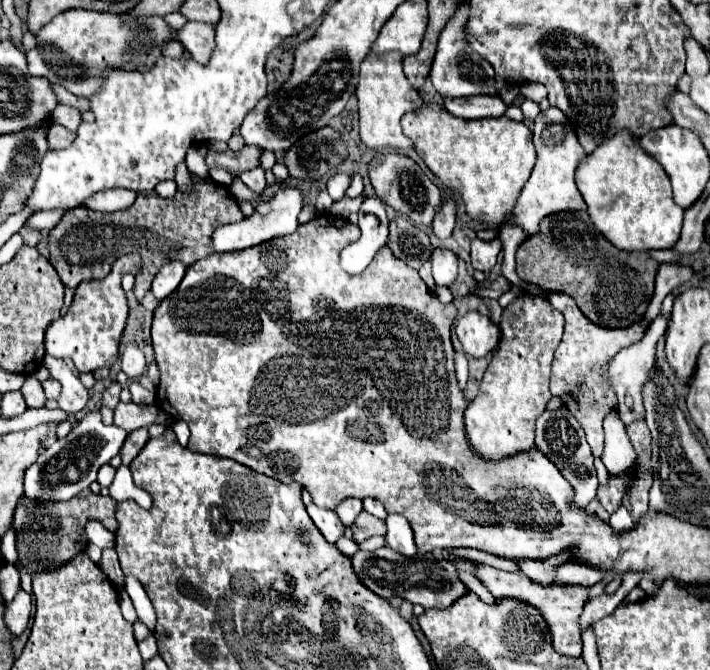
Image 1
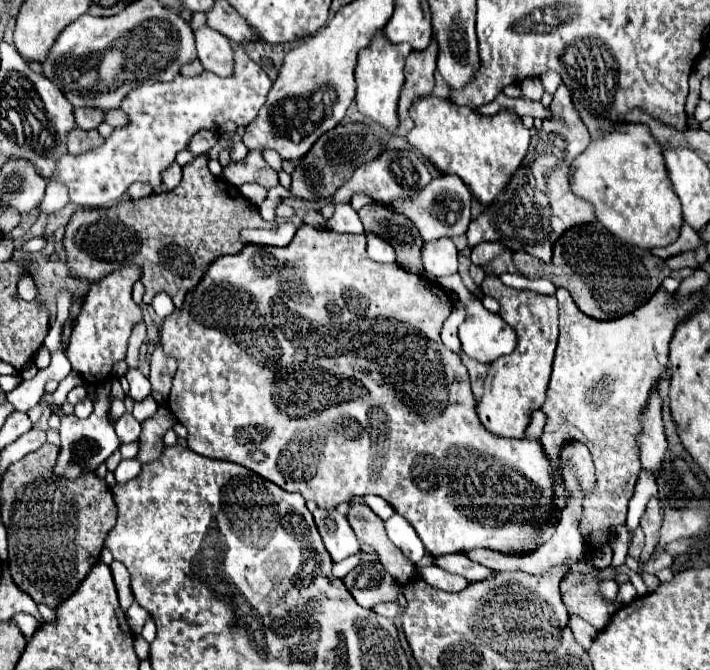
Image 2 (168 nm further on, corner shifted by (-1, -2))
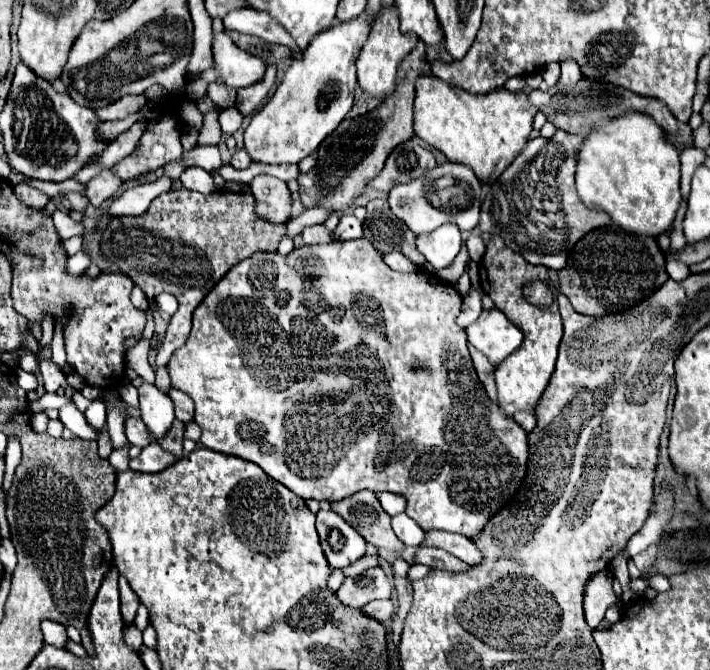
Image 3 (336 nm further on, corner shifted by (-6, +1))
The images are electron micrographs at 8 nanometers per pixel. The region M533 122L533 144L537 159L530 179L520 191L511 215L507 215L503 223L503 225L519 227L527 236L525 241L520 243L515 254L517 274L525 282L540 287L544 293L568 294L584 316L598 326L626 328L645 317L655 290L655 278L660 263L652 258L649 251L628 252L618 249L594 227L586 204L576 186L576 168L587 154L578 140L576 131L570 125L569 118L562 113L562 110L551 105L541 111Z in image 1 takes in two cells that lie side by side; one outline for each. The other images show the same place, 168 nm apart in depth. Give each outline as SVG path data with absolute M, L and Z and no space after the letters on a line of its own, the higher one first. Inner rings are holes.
M551 105L541 111L533 122L533 144L537 159L530 179L520 191L511 215L507 215L503 223L503 225L519 227L527 237L539 233L541 222L546 217L558 212L587 211L576 186L576 168L587 154L578 140L576 131L570 125L569 118L562 113L562 110Z
M588 211L558 212L558 214L544 218L541 222L539 233L527 237L525 241L520 243L520 247L515 254L515 264L517 274L522 280L525 280L525 282L528 282L531 285L540 287L544 293L564 292L564 294L568 294L568 296L571 296L576 302L578 308L580 308L586 318L591 322L594 322L594 324L606 328L626 328L626 326L630 326L631 324L634 324L634 322L638 322L645 317L648 304L650 304L655 290L655 278L660 266L660 263L656 261L655 258L652 258L649 251L628 252L613 246L613 243L609 242L606 237L603 237L603 234L594 227L594 223L588 214Z

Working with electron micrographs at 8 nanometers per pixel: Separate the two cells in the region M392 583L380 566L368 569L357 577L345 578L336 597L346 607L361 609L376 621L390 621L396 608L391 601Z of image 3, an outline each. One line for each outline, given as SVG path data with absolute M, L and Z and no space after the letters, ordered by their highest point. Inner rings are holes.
M380 566L368 569L357 577L345 578L336 597L346 607L361 609L374 600L391 597L392 583Z
M390 598L370 601L370 603L367 603L367 605L361 608L361 611L363 611L367 617L384 623L384 621L390 621L393 615L395 615L396 608L392 603Z

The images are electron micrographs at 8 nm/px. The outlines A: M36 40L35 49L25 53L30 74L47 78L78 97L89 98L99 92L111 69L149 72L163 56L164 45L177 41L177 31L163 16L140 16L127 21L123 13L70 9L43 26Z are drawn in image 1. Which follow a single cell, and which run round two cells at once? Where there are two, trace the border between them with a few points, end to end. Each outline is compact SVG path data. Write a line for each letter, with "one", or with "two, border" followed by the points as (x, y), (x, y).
A: one

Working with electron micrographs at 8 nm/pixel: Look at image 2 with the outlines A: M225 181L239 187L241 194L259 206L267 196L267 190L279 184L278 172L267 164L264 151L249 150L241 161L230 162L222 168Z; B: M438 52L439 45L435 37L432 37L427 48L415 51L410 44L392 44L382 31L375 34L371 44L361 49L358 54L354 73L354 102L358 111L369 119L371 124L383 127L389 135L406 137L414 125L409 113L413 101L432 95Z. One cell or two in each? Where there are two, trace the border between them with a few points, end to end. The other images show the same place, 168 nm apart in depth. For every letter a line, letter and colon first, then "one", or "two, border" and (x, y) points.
A: two, border (239, 187), (246, 182), (256, 182), (267, 189)
B: two, border (412, 49), (405, 58), (404, 83), (397, 101), (399, 124), (396, 134)

